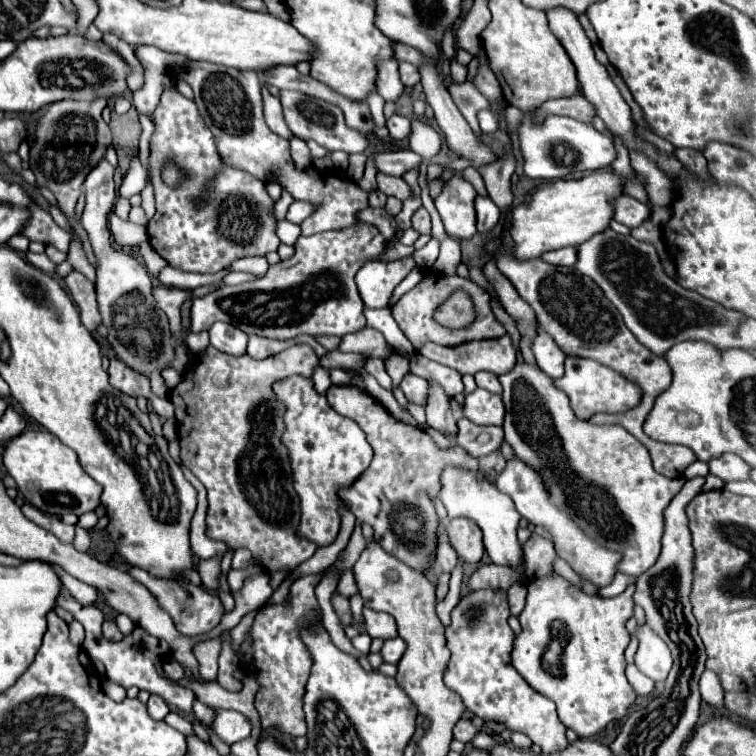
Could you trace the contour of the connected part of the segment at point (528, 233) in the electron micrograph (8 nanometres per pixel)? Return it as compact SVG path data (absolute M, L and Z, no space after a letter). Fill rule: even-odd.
M594 171L580 179L546 181L530 199L530 205L512 209L514 229L514 255L518 259L536 259L544 251L560 249L566 245L580 245L594 233L606 229L614 217L614 199L624 195L626 179L610 171Z

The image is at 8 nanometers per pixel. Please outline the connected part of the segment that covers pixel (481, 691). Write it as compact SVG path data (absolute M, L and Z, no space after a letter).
M478 589L460 599L452 609L452 621L446 627L446 641L452 655L444 671L444 683L462 697L466 709L474 715L488 717L504 723L512 731L526 733L542 747L542 755L566 749L566 727L556 715L554 701L530 689L512 667L510 653L514 649L514 631L508 625L508 617L506 589Z

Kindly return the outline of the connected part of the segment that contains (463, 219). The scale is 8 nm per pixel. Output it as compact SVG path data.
M454 173L448 181L444 181L442 193L436 199L436 209L448 235L470 239L476 233L474 199L474 187L460 173Z

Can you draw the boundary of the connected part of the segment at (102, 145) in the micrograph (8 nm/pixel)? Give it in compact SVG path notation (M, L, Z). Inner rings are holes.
M98 99L92 103L68 101L66 109L72 109L72 115L76 117L62 117L62 103L54 103L38 119L36 133L30 143L30 171L36 175L36 185L50 189L58 199L60 209L66 211L70 217L74 217L74 207L82 193L84 179L104 157L106 145L112 143L110 127L100 117L104 107L106 99Z

